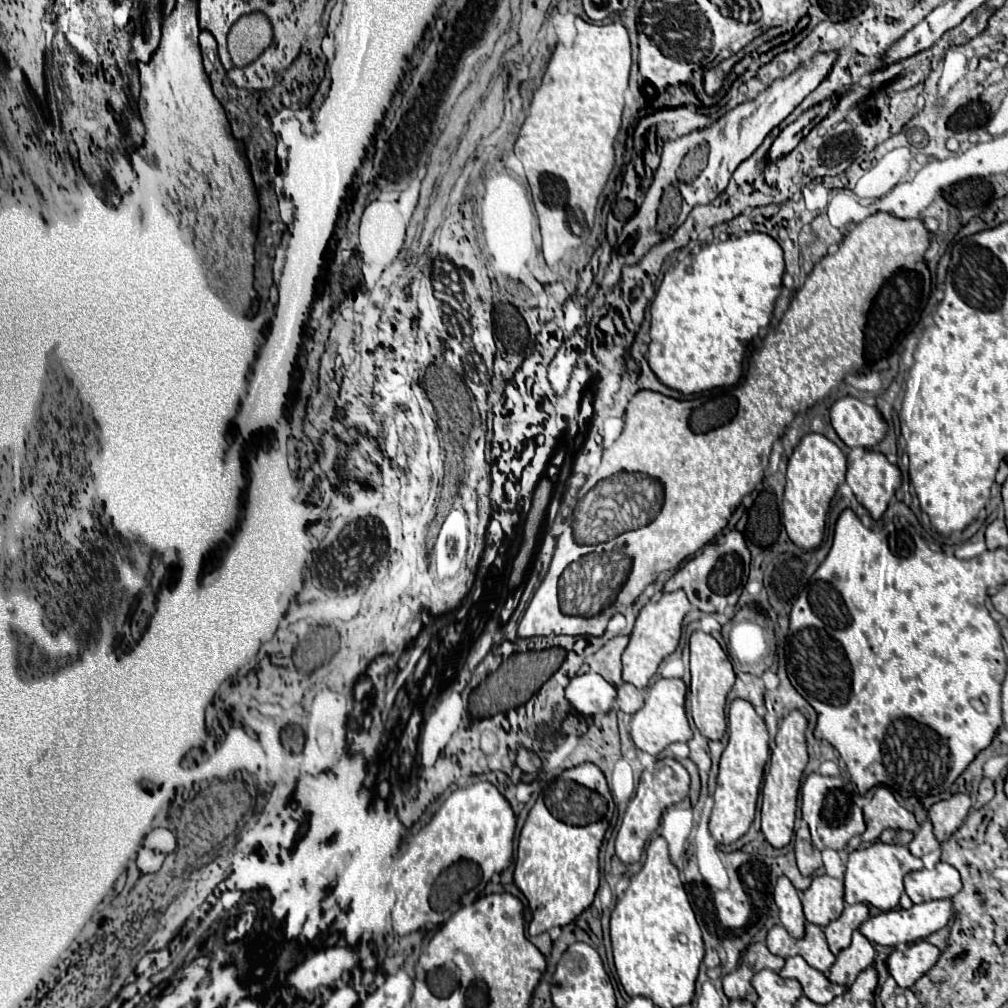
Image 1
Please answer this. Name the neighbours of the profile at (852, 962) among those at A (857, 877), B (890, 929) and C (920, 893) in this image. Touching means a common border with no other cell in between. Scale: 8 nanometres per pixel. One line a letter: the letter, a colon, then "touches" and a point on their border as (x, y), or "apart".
A: apart
B: touches (865, 937)
C: apart

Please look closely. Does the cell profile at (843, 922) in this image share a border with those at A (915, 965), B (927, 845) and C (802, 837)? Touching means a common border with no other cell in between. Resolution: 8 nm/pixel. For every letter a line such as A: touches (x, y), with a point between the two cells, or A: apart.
A: apart
B: apart
C: apart

